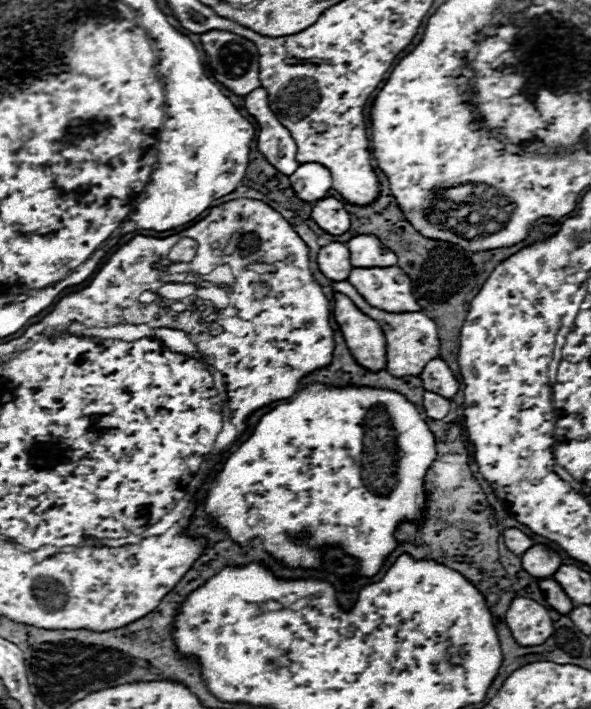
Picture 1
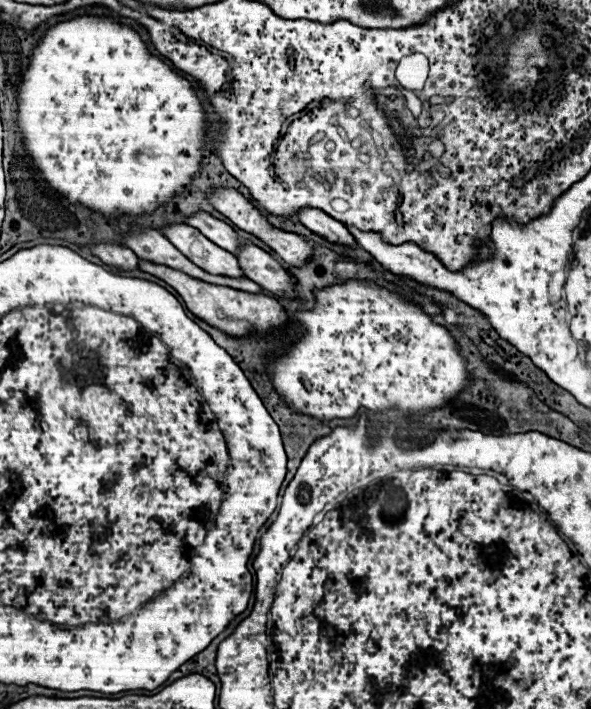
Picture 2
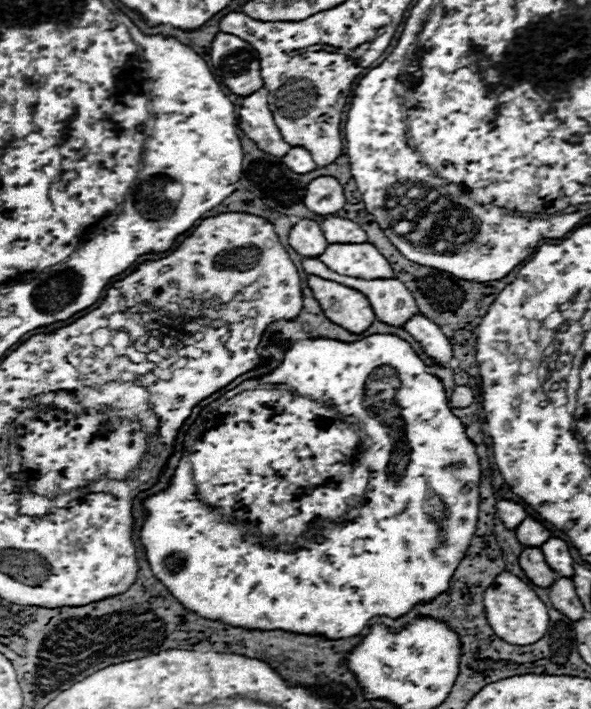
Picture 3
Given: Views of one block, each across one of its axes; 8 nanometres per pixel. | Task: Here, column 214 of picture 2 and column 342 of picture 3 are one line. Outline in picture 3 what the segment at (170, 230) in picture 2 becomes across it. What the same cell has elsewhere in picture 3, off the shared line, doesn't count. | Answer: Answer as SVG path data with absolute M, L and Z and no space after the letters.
M328 244L320 260L330 264L334 272L354 278L394 278L390 262L372 244Z

